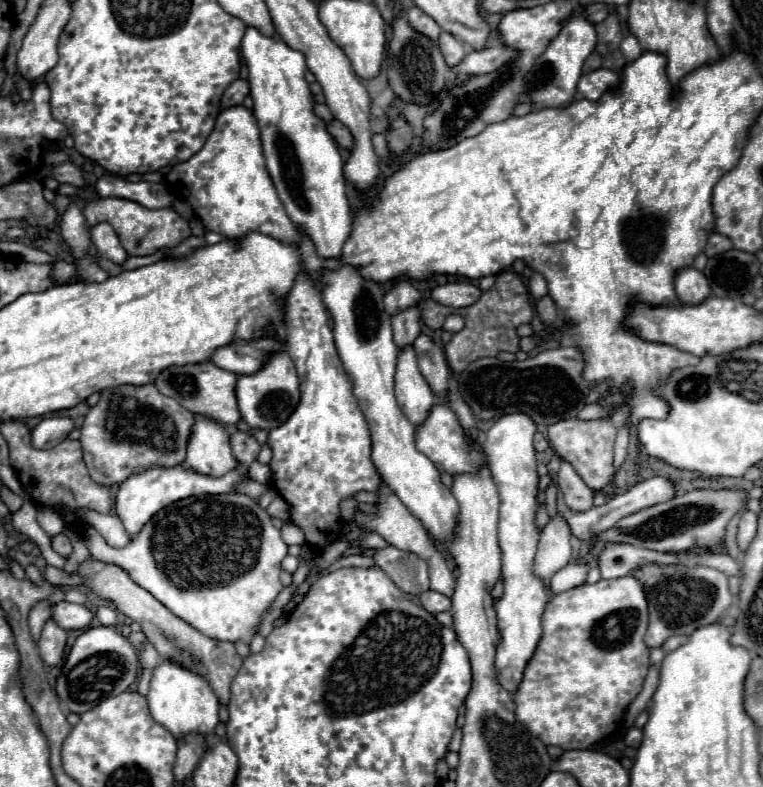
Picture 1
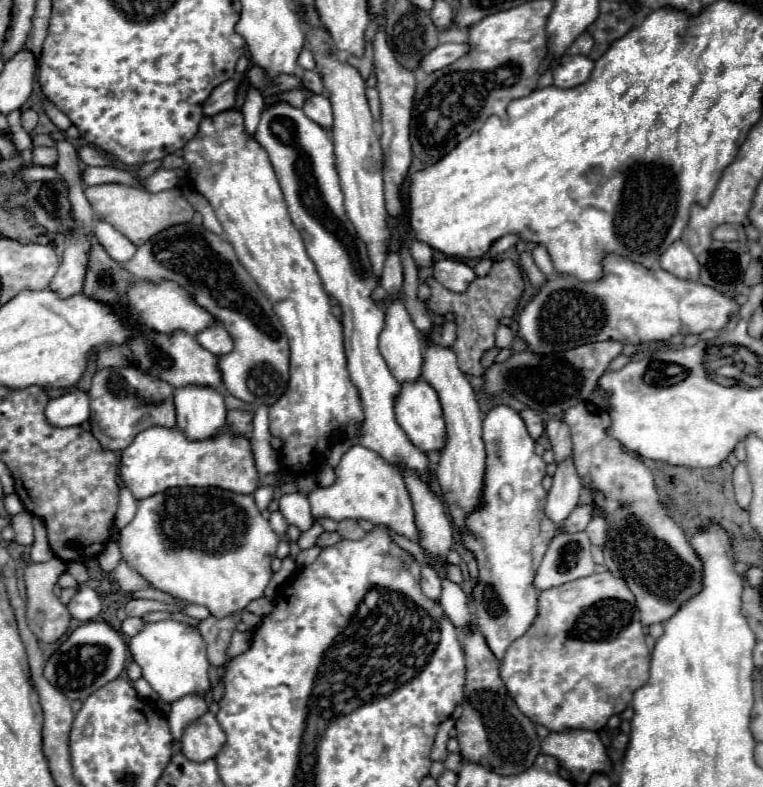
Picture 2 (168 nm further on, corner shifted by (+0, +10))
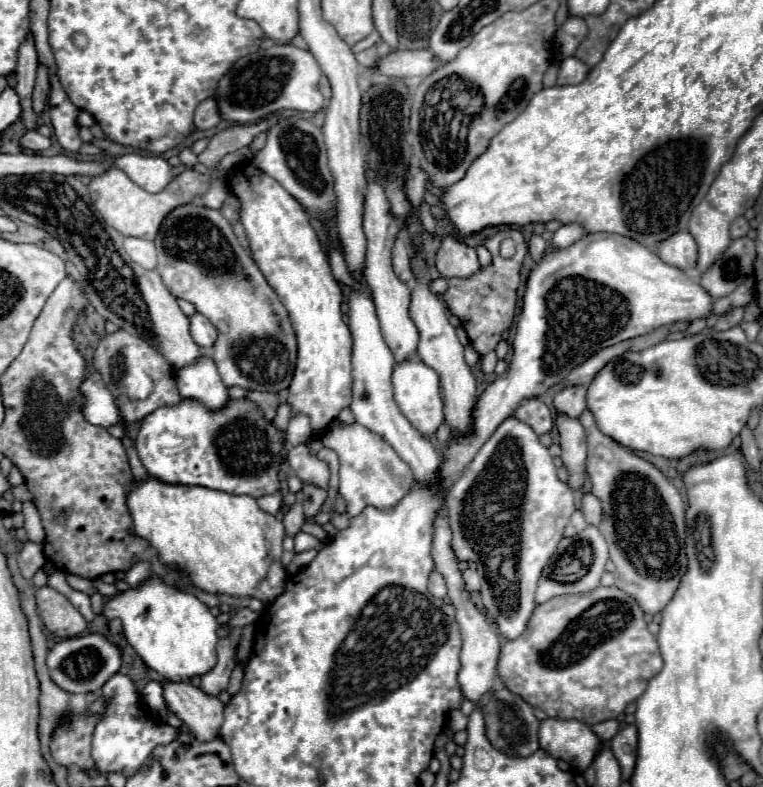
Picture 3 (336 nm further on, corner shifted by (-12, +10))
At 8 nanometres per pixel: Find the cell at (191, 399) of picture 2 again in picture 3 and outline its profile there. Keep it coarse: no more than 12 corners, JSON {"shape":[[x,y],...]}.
{"shape":[[203,353],[177,371],[181,397],[209,409],[227,403],[217,365]]}

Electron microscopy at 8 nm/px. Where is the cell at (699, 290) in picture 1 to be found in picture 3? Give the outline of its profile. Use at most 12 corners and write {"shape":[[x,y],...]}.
{"shape":[[677,231],[657,245],[657,255],[679,269],[693,269],[697,243]]}

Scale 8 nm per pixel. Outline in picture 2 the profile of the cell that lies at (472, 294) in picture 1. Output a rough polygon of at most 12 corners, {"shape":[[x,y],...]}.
{"shape":[[455,259],[433,265],[433,277],[449,291],[465,293],[475,279]]}

